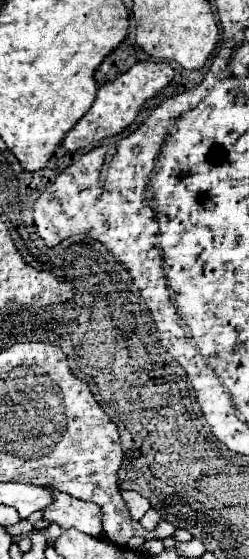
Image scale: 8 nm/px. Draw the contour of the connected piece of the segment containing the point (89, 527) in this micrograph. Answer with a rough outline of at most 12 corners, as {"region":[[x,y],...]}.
{"region":[[52,490],[54,502],[42,510],[44,520],[60,528],[76,528],[102,536],[102,514]]}

